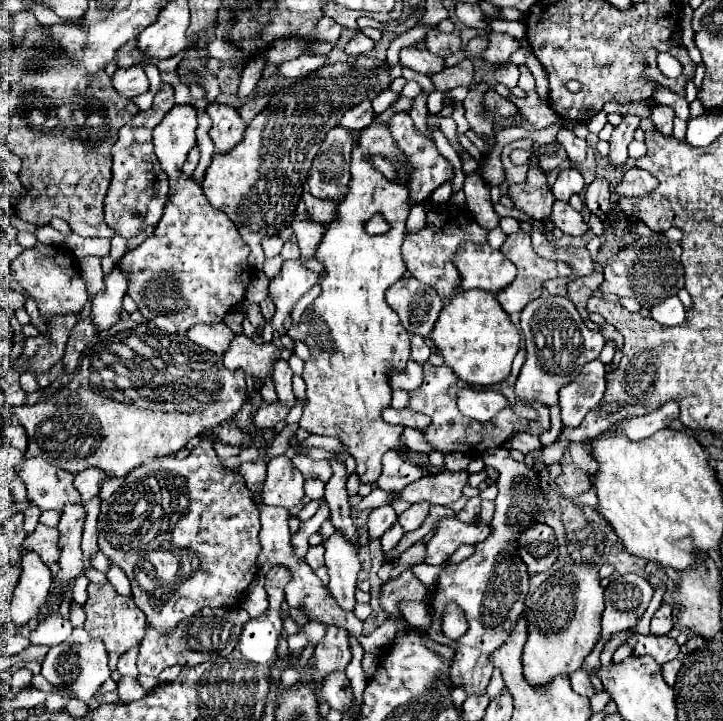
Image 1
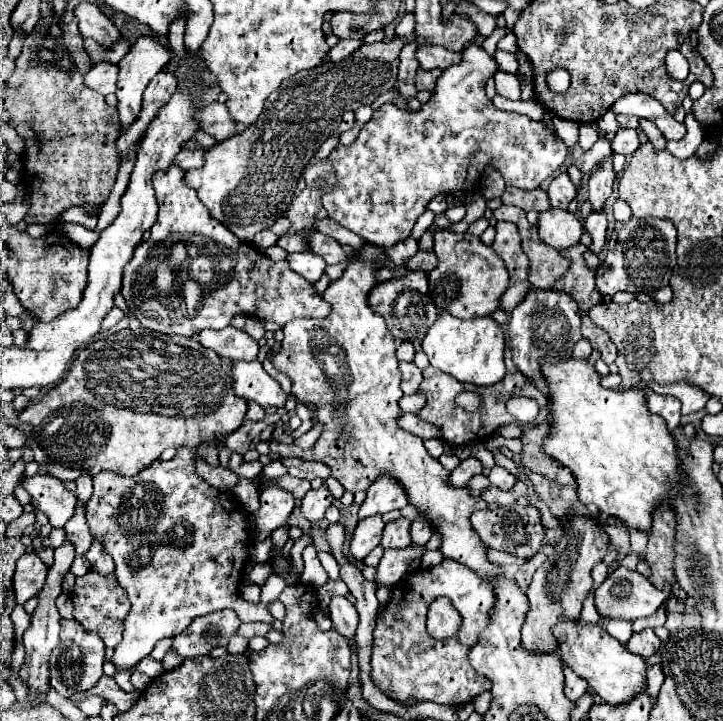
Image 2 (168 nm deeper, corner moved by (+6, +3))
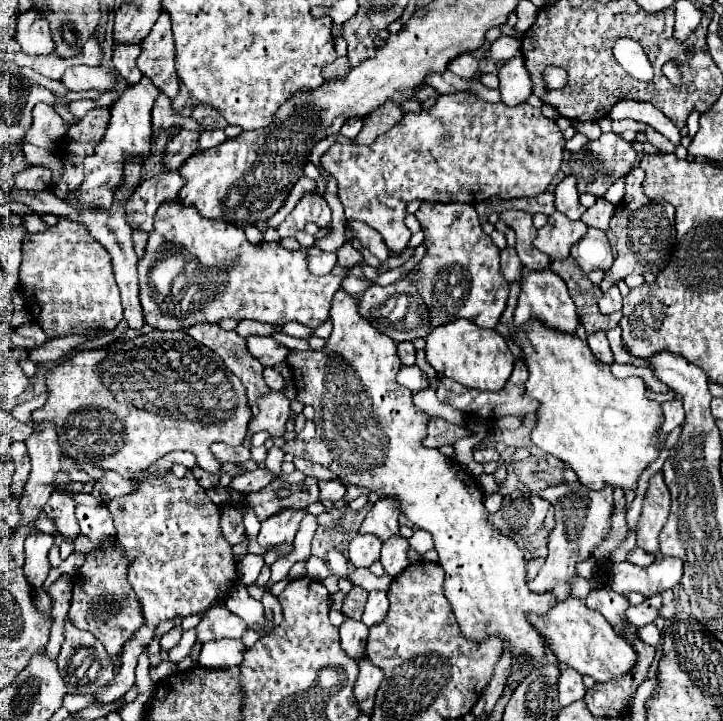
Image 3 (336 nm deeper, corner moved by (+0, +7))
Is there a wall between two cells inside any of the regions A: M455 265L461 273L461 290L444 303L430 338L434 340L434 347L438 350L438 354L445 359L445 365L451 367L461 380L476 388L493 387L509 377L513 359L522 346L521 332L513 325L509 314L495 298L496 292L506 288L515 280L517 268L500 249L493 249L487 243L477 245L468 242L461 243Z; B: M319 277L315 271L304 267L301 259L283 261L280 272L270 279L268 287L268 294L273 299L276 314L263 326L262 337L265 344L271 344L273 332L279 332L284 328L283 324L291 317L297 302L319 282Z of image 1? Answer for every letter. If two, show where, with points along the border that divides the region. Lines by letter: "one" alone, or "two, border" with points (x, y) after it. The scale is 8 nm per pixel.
A: two, border (461, 290), (478, 288), (494, 293)
B: one

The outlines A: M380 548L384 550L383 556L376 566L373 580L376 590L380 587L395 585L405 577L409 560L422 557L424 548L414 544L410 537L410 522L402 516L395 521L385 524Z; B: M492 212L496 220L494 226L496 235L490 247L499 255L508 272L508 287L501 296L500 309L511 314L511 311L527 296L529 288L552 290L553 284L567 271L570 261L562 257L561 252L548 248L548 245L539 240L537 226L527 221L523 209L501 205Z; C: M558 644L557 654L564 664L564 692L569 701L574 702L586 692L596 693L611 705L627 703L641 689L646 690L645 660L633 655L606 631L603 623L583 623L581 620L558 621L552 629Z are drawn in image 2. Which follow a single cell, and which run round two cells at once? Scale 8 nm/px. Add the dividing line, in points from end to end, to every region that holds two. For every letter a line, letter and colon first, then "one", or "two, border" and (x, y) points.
A: two, border (412, 543), (404, 548), (387, 548), (384, 550)
B: two, border (496, 222), (510, 221), (518, 230), (520, 247), (527, 258), (526, 279), (531, 286)
C: two, border (564, 666), (568, 666), (578, 674), (588, 685), (589, 690)

